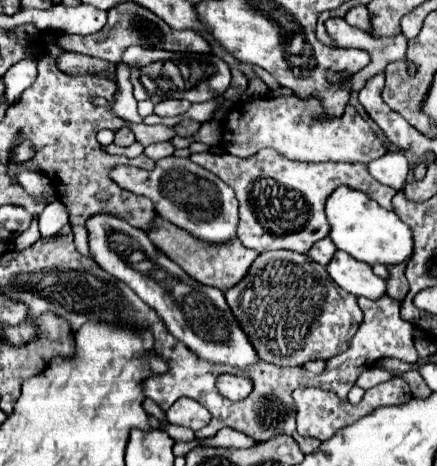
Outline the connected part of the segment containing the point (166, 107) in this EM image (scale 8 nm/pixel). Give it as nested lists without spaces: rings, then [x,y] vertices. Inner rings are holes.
[[[162,100],[156,104],[154,112],[158,116],[180,116],[190,108],[188,100]]]

